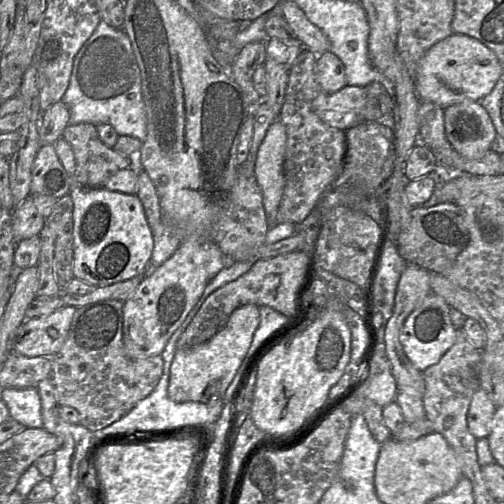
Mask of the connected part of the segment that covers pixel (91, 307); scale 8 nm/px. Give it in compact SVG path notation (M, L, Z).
M108 299L77 308L62 347L51 357L51 381L57 403L76 409L80 424L92 432L102 430L126 415L137 402L153 391L163 372L160 355L134 359L126 354L122 341L123 305L124 302L120 300Z

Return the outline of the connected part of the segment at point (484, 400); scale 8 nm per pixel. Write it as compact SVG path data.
M478 388L475 391L468 409L467 425L469 431L476 439L488 437L490 423L496 408L482 388Z

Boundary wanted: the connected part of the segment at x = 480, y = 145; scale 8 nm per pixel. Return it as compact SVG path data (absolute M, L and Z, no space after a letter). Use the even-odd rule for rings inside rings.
M463 101L444 108L444 127L451 146L468 159L478 159L491 149L497 132L478 101Z

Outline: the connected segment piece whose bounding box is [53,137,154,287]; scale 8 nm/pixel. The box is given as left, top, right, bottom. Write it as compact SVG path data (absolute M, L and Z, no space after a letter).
M60 137L54 144L56 154L69 176L69 194L73 200L73 275L95 287L104 287L124 281L137 275L146 275L149 266L154 239L147 222L143 204L136 194L110 191L105 187L87 188L75 181L75 157L71 145Z

